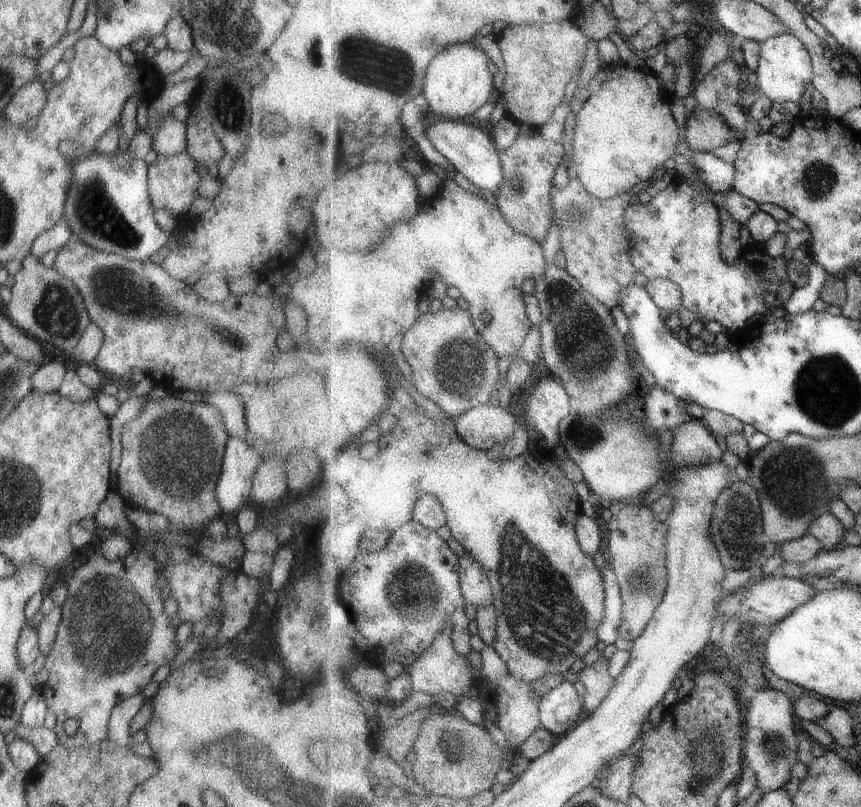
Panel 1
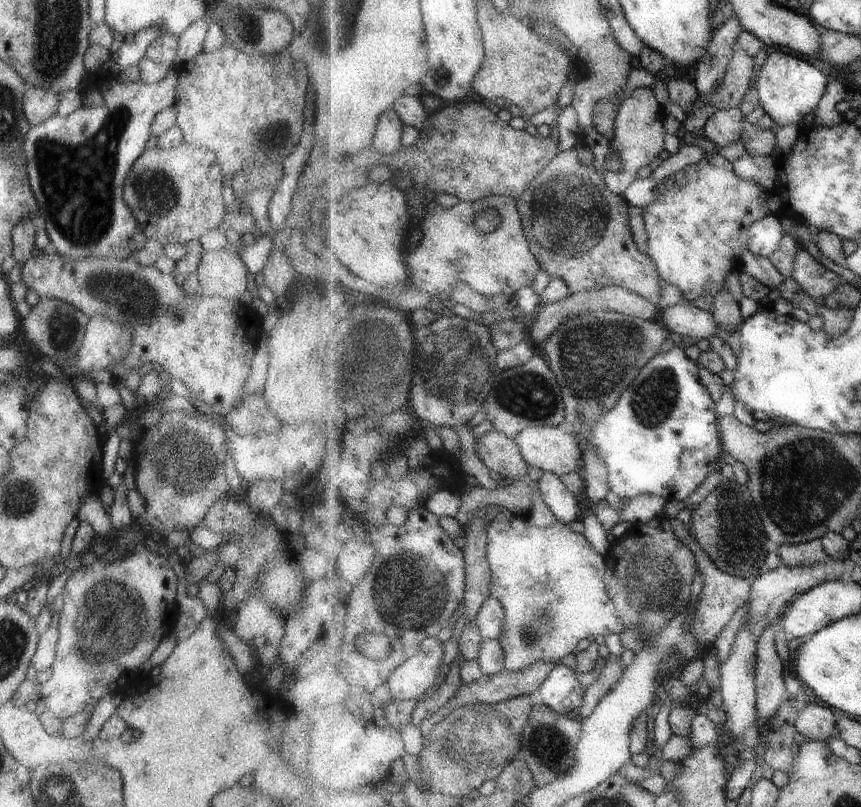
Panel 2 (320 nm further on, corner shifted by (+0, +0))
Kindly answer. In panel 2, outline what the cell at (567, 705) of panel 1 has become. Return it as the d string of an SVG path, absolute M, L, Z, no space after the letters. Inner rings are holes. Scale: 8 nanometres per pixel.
M559 664L538 689L537 699L560 713L581 708L586 688L579 682L580 679L575 669Z

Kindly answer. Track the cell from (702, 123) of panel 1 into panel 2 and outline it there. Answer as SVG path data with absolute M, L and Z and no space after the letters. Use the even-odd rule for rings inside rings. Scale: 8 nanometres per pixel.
M740 107L710 111L703 134L717 146L729 146L742 140L745 120Z

